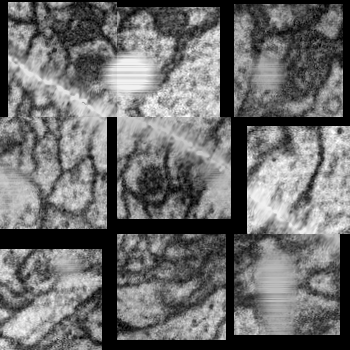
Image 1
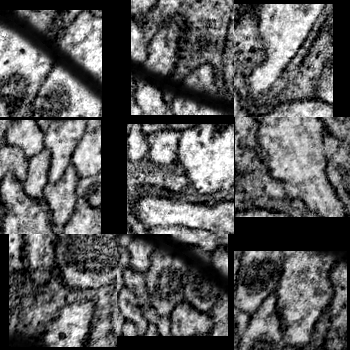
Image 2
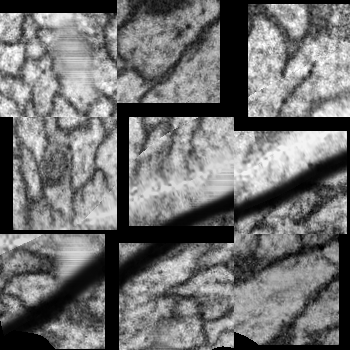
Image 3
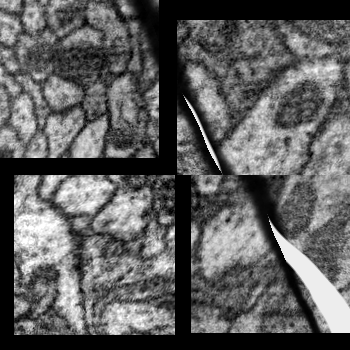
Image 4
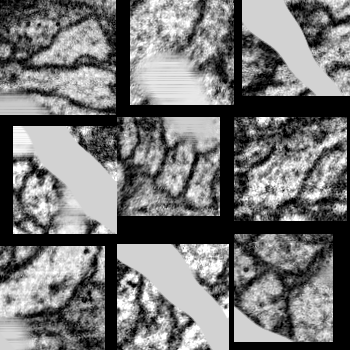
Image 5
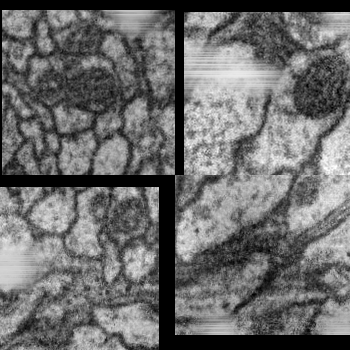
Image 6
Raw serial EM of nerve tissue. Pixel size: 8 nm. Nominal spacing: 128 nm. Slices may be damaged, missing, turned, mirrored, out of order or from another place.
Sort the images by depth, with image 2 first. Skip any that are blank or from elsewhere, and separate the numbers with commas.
2, 4, 6, 1, 5, 3

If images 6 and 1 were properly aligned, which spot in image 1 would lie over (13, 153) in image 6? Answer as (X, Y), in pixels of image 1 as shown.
(10, 144)

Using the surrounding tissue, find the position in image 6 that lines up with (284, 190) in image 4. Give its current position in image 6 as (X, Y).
(288, 182)

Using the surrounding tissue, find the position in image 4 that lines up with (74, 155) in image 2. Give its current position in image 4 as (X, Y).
(68, 152)

